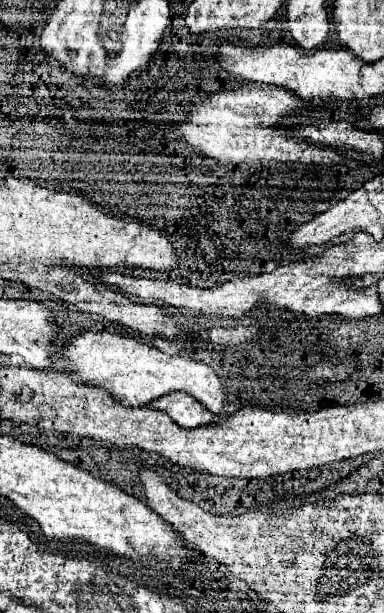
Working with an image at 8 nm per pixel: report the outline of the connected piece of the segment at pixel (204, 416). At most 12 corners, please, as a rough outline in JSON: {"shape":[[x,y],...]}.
{"shape":[[182,391],[148,403],[166,411],[184,429],[214,419],[206,407]]}

